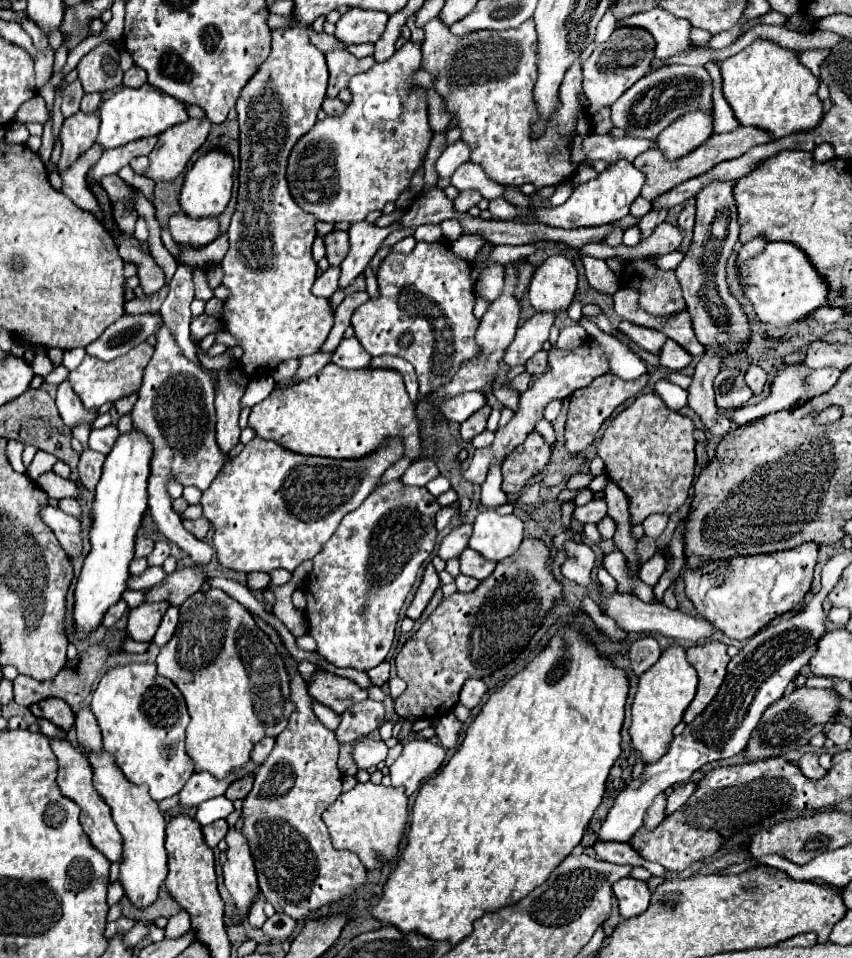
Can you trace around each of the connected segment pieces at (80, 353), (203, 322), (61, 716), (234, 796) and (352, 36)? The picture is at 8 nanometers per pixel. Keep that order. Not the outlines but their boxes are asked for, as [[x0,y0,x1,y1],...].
[[62,348,86,372],[190,312,218,340],[30,698,74,730],[224,776,252,800],[336,8,388,44]]

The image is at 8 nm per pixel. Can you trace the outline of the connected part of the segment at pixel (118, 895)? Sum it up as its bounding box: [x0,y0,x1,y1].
[107,881,124,907]

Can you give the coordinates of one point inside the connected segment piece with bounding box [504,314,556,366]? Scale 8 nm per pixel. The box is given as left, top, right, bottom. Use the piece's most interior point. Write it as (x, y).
(533, 333)

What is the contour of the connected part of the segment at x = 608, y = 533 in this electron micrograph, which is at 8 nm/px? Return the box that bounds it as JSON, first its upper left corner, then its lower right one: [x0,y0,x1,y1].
[597,515,616,540]

